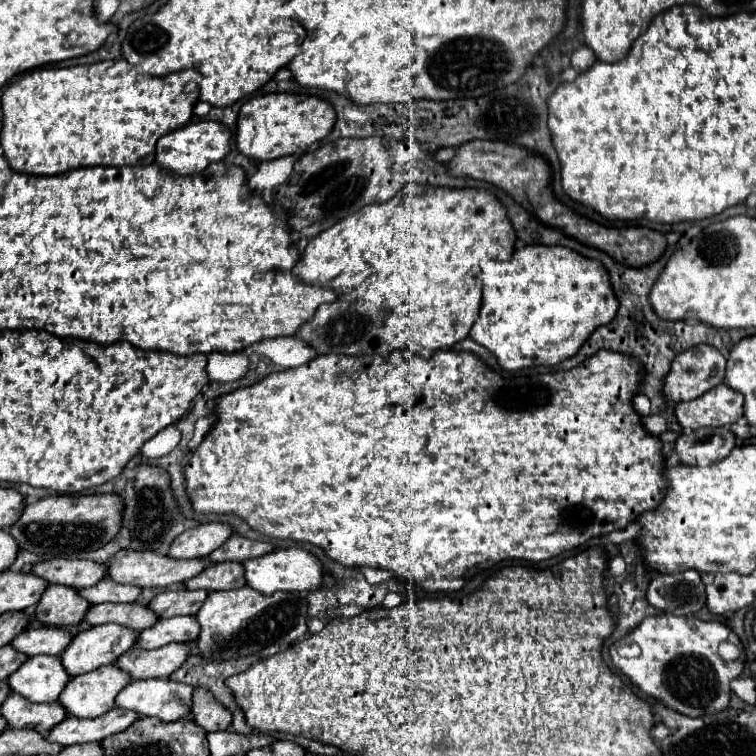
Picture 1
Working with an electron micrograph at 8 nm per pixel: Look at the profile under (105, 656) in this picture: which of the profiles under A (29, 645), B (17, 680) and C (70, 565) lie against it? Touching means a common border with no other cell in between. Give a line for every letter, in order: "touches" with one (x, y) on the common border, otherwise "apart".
A: touches (66, 646)
B: touches (63, 667)
C: apart

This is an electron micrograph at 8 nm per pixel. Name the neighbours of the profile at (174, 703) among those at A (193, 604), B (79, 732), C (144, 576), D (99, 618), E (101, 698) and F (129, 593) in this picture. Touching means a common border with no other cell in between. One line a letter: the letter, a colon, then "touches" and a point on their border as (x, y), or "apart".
A: apart
B: touches (128, 710)
C: apart
D: apart
E: touches (119, 692)
F: apart

